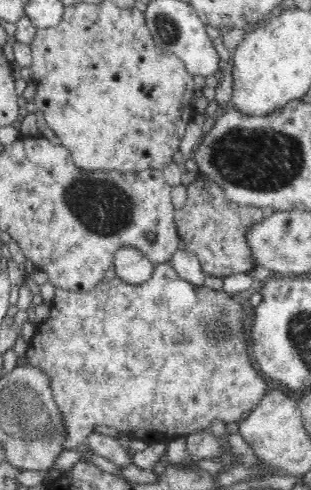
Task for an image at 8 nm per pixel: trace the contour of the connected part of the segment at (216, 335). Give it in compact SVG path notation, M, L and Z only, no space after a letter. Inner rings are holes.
M171 262L156 264L151 278L142 284L125 284L115 277L108 282L101 281L86 292L55 287L50 317L39 326L33 338L27 343L25 358L30 361L32 366L49 375L50 389L54 391L54 400L58 403L62 414L65 415L66 430L69 430L69 436L66 437L65 442L67 458L63 455L60 456L60 459L66 461L71 458L71 453L78 448L78 443L82 442L82 439L86 438L87 434L90 434L96 426L115 428L118 433L123 432L132 439L143 439L149 445L168 442L175 437L201 431L209 427L210 423L216 419L223 420L229 427L234 427L271 389L271 383L264 380L256 368L256 364L252 361L250 346L246 346L244 316L245 312L243 312L242 306L235 303L232 296L228 296L224 291L215 292L205 285L190 284L176 273Z

